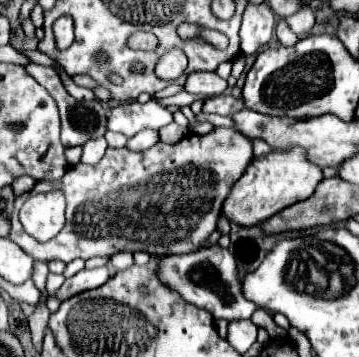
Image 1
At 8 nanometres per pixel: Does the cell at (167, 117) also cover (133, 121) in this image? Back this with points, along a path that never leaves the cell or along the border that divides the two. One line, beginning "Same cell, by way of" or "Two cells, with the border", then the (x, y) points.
Same cell, by way of (150, 118)

